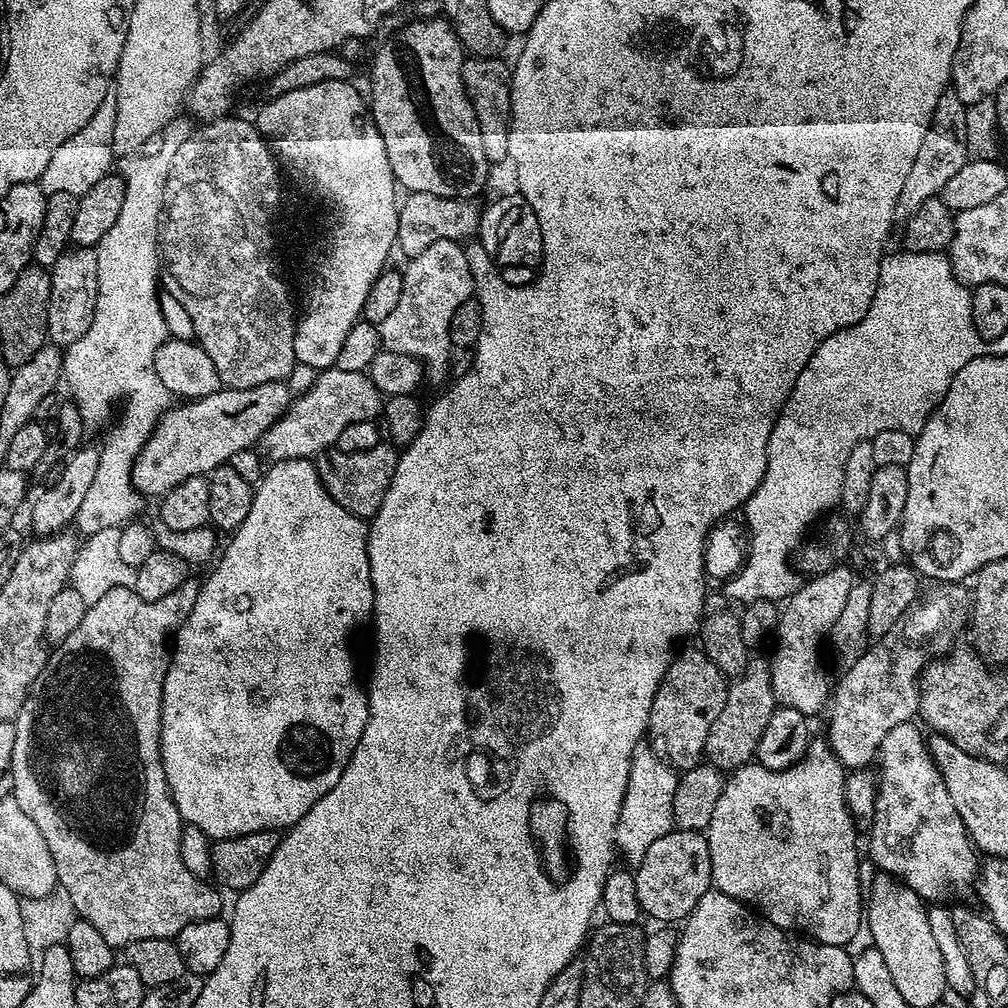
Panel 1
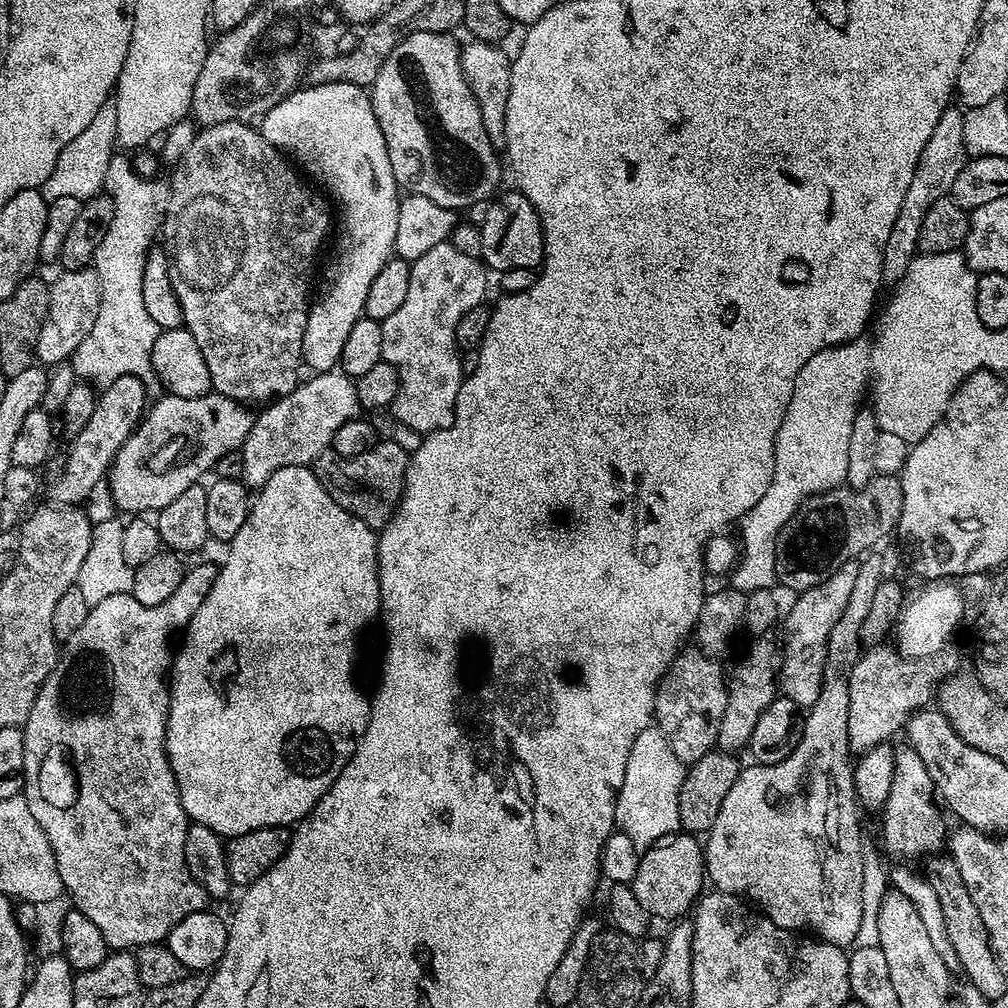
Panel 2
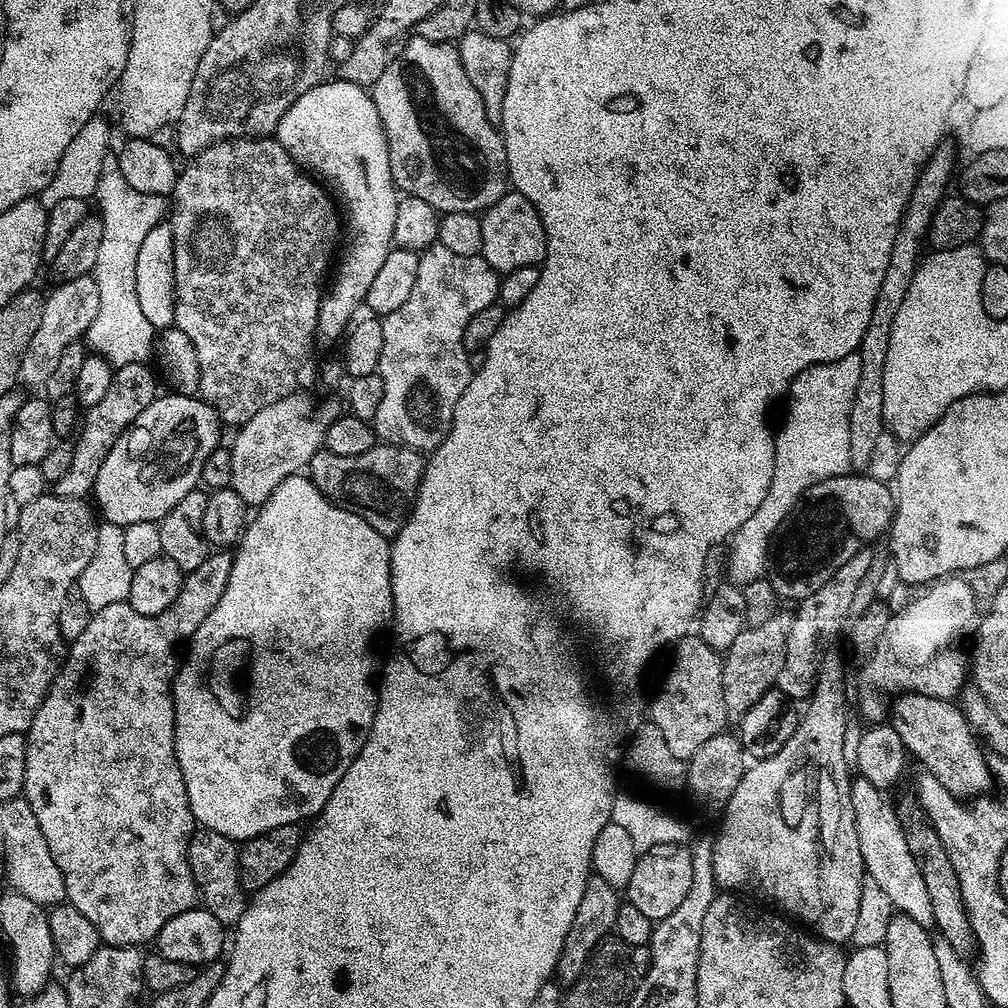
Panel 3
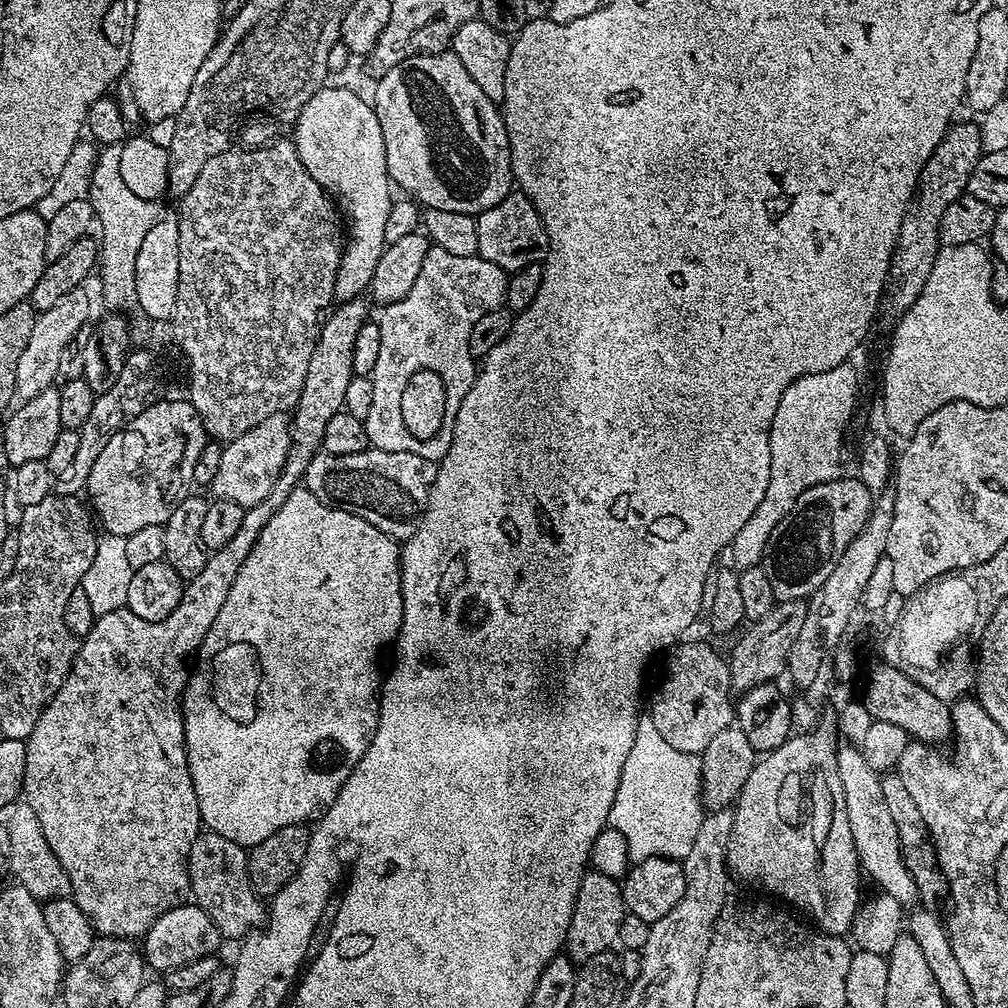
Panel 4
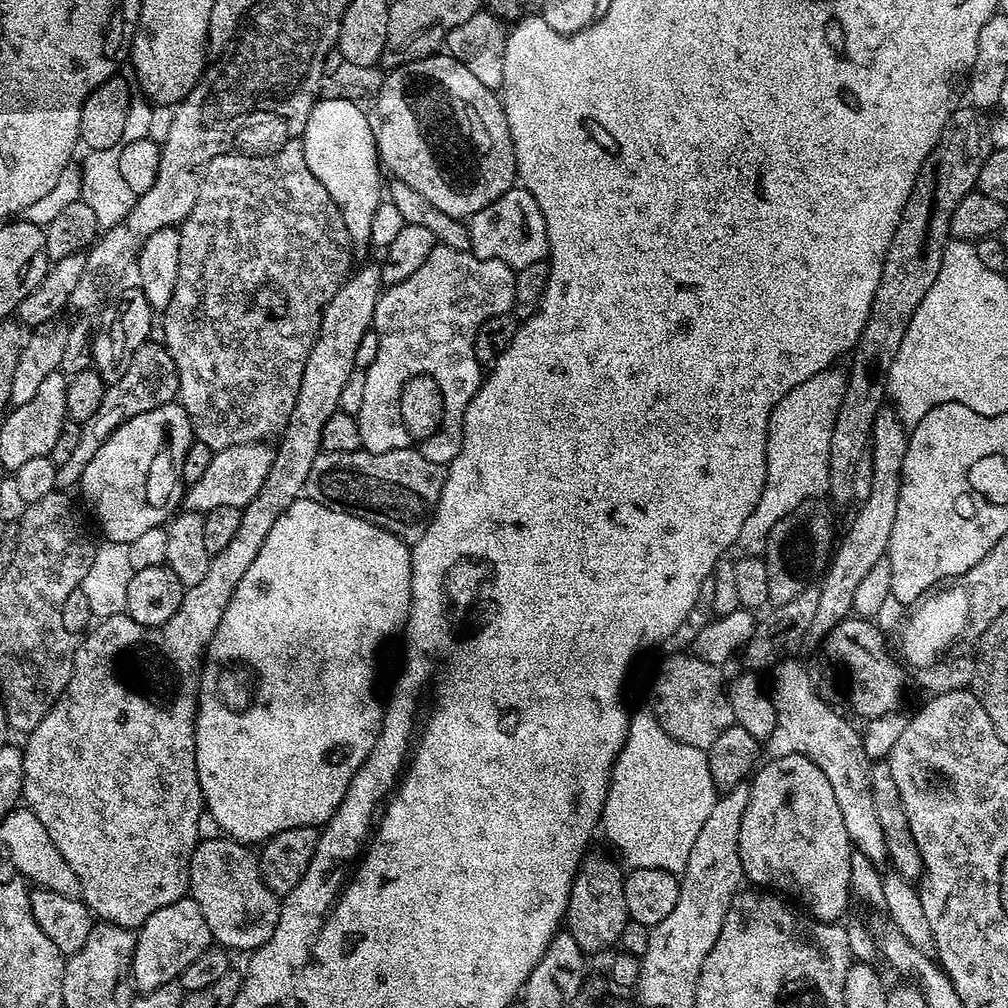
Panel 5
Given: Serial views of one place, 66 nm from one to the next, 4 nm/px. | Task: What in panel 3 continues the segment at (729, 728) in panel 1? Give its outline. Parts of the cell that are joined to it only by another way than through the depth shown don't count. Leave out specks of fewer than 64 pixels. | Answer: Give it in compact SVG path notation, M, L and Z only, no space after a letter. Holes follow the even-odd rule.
M777 610L774 618L762 622L762 626L747 626L734 638L734 642L726 649L723 657L722 690L726 698L726 706L733 717L740 718L768 691L776 688L776 680L786 658L786 642L790 628L796 621L791 611Z

